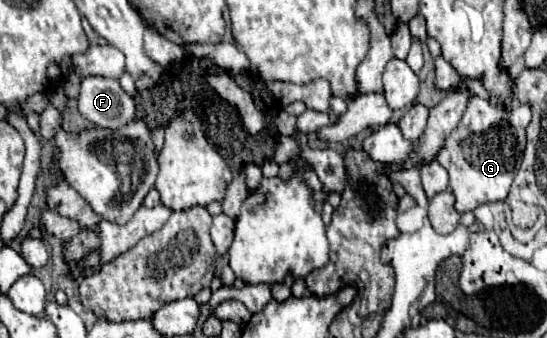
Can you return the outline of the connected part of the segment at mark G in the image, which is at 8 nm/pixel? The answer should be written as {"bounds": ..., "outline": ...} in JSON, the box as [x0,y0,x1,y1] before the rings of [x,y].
{"bounds":[436,96,530,212],"outline":[[[474,96],[462,116],[458,128],[446,138],[436,160],[450,174],[450,190],[456,196],[456,210],[470,212],[484,202],[504,200],[510,184],[520,168],[526,146],[526,126],[530,122],[530,108],[516,104],[510,108],[496,108],[484,98]]]}

